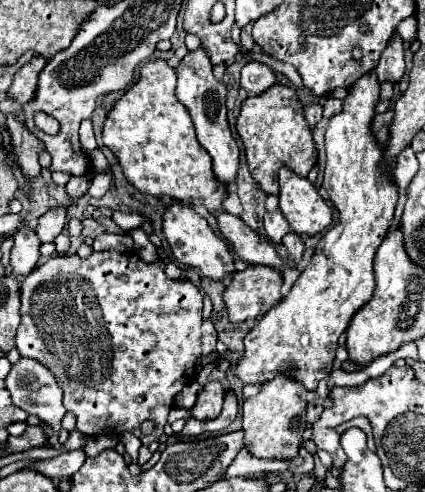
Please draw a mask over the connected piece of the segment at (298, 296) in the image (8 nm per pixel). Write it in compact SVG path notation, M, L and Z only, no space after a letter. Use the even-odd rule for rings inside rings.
M371 71L349 89L343 111L329 121L325 133L327 165L323 187L339 213L339 223L321 237L311 261L287 297L269 309L245 335L245 353L235 369L243 383L261 383L273 379L277 373L285 373L299 379L309 391L315 391L317 383L333 369L339 335L345 333L351 317L373 295L373 257L391 229L397 203L393 179L381 177L377 167L381 149L369 129L377 99L379 81L375 71Z

